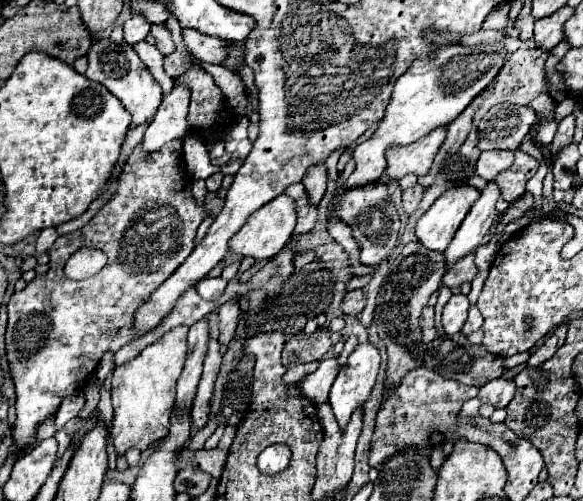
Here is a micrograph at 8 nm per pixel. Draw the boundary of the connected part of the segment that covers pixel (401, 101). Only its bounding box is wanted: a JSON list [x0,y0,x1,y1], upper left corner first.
[346,44,508,188]

